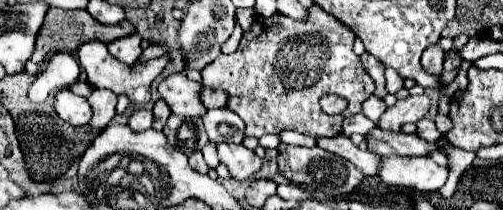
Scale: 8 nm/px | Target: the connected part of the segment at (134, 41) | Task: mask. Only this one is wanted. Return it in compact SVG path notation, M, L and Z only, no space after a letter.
M131 34L125 38L119 38L115 42L109 44L109 52L119 58L123 64L135 64L141 56L141 36L139 34Z

